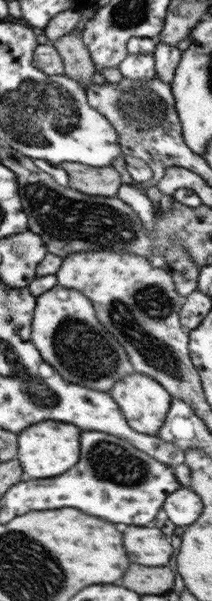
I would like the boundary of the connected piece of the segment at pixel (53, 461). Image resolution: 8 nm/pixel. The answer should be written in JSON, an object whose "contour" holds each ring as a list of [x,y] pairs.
{"contour":[[[42,421],[18,433],[17,459],[22,465],[23,472],[33,479],[62,475],[62,472],[66,472],[78,462],[78,452],[81,451],[80,435],[81,430],[76,425],[58,421]]]}

